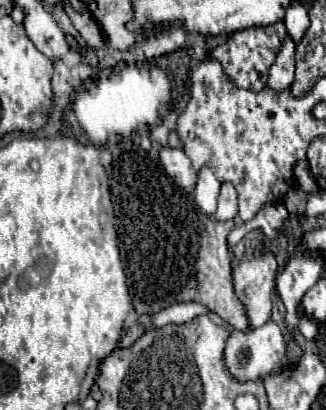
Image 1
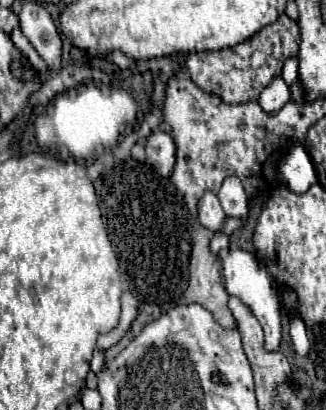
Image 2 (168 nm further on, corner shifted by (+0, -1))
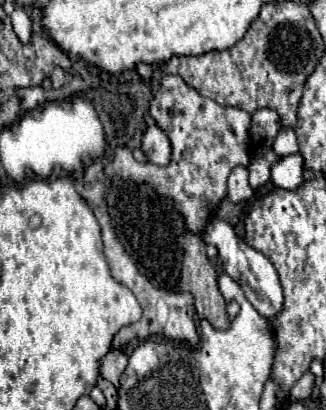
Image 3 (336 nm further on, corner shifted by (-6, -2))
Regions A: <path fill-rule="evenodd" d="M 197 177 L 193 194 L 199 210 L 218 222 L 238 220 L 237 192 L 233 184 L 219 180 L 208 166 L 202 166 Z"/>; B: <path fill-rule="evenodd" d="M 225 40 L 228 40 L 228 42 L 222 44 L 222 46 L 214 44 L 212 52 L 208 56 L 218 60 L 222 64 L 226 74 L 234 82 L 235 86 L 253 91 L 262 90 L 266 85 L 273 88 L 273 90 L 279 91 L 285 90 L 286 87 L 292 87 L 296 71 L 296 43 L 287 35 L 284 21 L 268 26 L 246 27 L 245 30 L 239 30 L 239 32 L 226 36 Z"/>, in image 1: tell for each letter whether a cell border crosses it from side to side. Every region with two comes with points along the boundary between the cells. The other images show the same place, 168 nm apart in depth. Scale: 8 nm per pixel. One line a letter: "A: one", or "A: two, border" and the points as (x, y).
A: two, border (222, 181), (216, 199), (212, 217)
B: two, border (287, 35), (280, 42), (277, 53), (269, 67), (267, 84)

